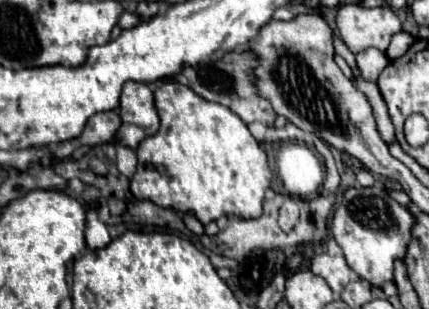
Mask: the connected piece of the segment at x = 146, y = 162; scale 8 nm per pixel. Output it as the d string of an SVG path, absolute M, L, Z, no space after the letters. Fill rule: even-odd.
M173 79L155 91L155 109L161 127L137 149L139 165L131 179L131 193L159 207L193 213L203 225L221 215L257 219L263 213L265 189L271 185L271 169L247 125L225 105L205 101ZM149 167L155 171L153 183L147 183Z

